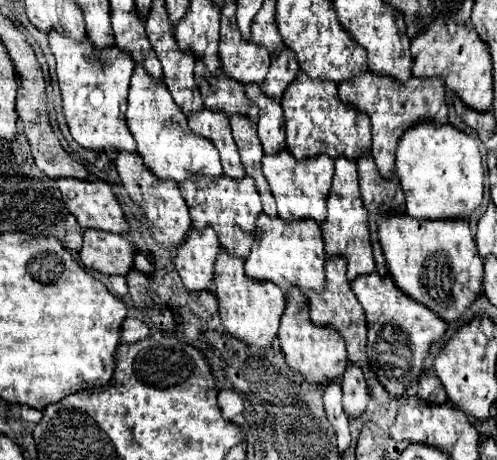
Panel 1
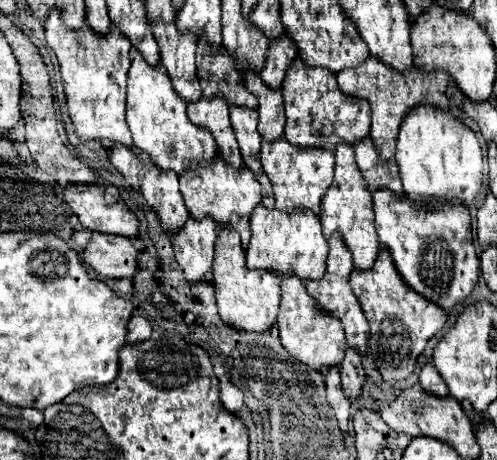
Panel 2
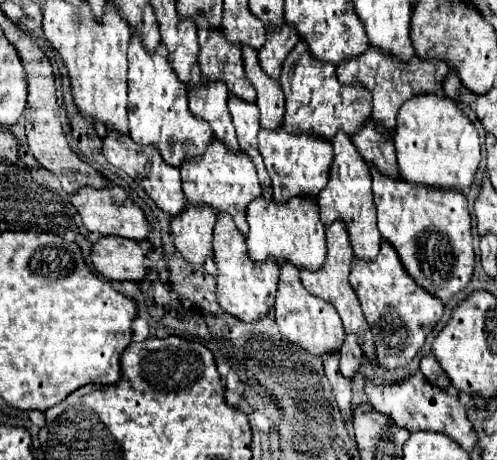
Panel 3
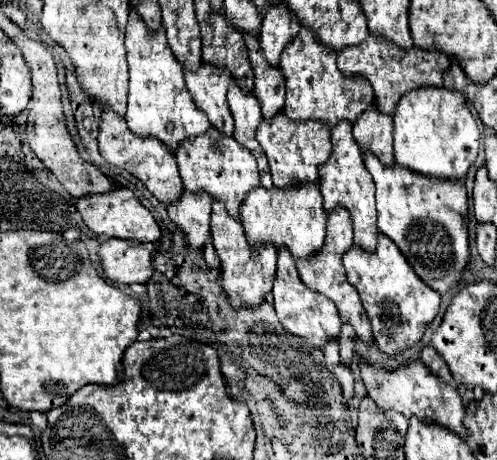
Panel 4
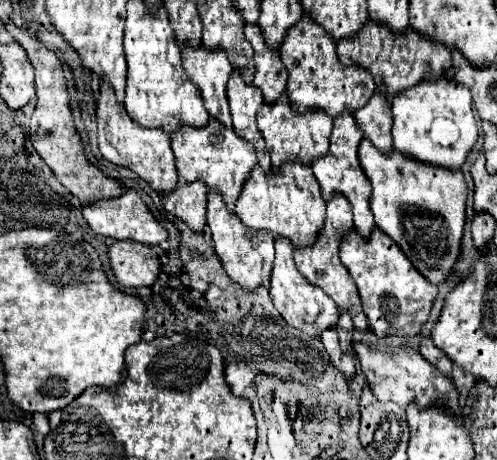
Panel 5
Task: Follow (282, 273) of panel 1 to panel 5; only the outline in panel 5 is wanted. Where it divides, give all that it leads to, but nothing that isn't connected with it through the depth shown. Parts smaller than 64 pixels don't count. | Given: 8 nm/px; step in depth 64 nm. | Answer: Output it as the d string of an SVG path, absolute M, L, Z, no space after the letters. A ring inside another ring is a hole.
M256 164L244 182L234 212L248 228L268 230L274 236L290 238L294 246L306 246L316 240L316 232L324 224L326 202L320 194L320 186L312 174L312 168L304 168L304 164L284 164L280 172L272 168L264 172Z

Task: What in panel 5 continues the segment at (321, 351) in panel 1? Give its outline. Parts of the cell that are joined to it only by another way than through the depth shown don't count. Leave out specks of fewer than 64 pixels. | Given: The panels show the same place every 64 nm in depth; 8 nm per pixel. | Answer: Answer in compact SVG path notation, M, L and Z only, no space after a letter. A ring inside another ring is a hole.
M274 240L274 248L276 248L276 260L274 260L272 280L270 280L270 298L276 306L276 310L280 312L280 316L290 326L300 328L302 332L306 332L310 336L320 336L322 330L336 326L338 316L340 316L336 304L332 304L332 300L328 300L328 296L324 296L322 288L314 288L314 284L308 284L308 280L304 280L304 276L300 276L298 268L294 266L294 260L292 260L292 244L288 244L288 240Z

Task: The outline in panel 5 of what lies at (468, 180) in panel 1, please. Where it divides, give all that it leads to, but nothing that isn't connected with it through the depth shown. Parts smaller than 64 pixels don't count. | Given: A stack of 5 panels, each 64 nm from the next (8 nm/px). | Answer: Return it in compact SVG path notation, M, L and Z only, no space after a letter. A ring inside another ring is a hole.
M442 76L442 80L422 80L406 88L392 100L394 148L408 158L442 168L460 168L478 140L478 126L472 114L472 94L464 84Z

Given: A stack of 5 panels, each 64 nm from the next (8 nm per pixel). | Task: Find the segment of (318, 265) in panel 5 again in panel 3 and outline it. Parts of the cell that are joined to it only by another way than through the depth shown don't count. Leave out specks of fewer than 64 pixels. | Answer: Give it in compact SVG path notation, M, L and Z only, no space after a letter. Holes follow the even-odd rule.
M338 220L336 224L330 224L326 228L326 246L328 246L328 254L326 254L324 266L318 272L308 272L308 270L302 268L300 270L300 280L302 280L302 284L308 292L312 292L314 296L320 296L320 298L328 300L330 304L334 304L334 308L338 310L338 314L344 322L344 330L358 334L364 354L372 356L374 354L374 340L372 340L370 324L366 322L366 318L362 314L362 308L360 308L360 302L358 302L358 296L356 296L356 292L352 290L352 286L348 282L350 260L352 260L354 252L352 252L352 246L348 244L348 228L344 228L344 222Z

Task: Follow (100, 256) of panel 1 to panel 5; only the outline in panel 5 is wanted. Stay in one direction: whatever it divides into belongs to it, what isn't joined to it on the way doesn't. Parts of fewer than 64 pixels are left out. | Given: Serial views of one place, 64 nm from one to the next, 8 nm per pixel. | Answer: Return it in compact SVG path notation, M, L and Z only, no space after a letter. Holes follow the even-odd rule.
M116 240L110 244L108 252L116 280L124 288L152 286L162 272L158 254L140 242Z

